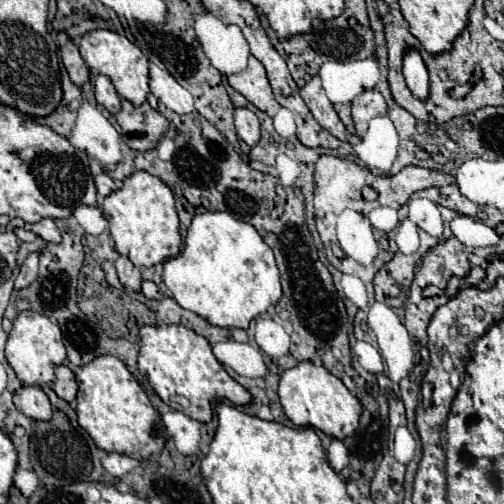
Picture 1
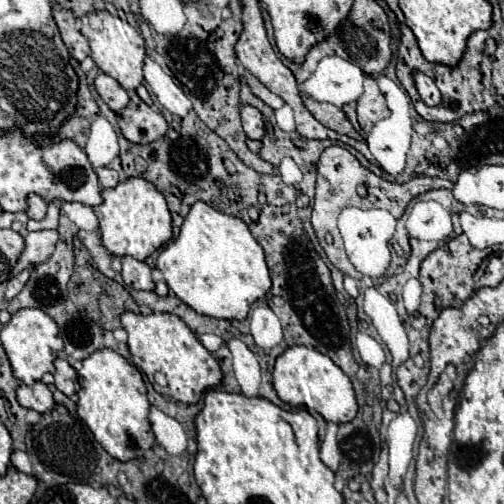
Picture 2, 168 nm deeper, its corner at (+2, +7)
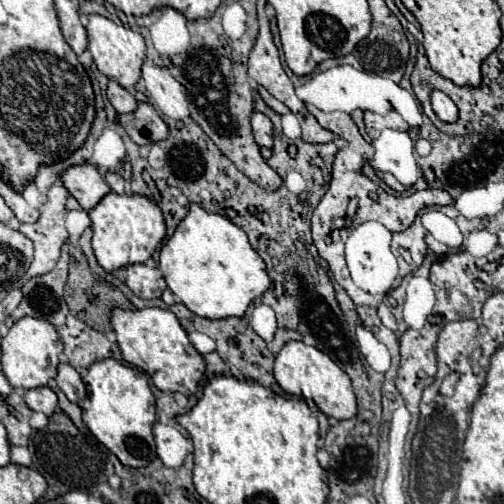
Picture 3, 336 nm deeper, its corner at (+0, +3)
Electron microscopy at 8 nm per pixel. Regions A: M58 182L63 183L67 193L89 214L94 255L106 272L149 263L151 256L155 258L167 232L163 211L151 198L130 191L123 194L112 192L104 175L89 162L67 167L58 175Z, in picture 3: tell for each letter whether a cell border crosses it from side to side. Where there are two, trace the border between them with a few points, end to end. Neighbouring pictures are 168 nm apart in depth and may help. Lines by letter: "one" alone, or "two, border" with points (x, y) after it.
A: two, border (110, 191), (98, 202), (88, 213)

